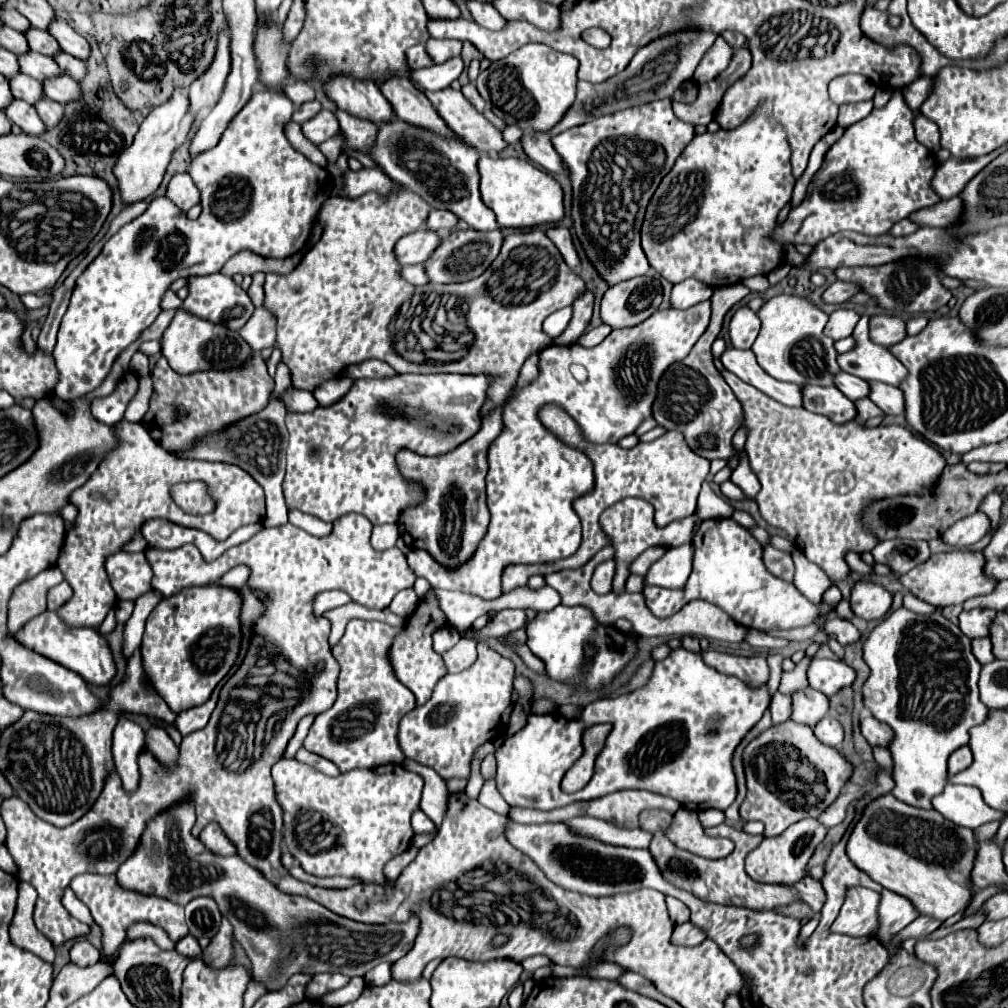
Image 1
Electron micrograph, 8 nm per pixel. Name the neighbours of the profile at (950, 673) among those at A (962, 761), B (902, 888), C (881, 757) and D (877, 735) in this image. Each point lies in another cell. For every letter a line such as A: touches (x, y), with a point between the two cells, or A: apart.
A: touches (950, 755)
B: touches (908, 804)
C: touches (890, 757)
D: touches (883, 723)

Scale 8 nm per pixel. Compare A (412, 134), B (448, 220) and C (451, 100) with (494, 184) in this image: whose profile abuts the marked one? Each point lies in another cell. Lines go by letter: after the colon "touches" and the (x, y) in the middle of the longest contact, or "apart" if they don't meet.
A: touches (479, 193)
B: apart
C: touches (489, 155)

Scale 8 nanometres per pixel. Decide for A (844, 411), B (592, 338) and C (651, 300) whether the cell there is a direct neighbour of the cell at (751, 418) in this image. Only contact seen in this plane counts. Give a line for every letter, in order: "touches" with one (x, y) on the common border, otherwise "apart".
A: touches (827, 417)
B: apart
C: apart

